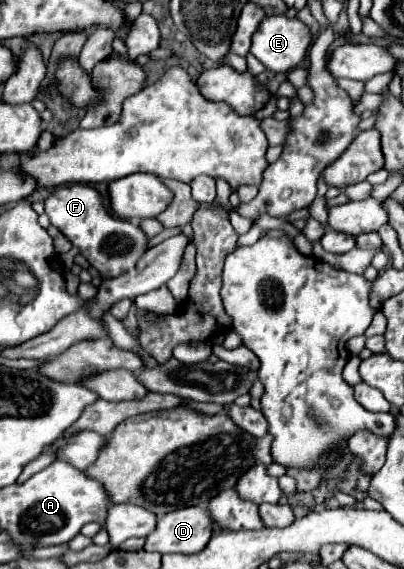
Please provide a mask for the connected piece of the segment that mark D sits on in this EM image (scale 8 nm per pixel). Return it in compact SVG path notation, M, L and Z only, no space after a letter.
M183 507L161 517L157 529L147 535L145 551L157 553L197 553L203 551L213 535L209 509Z

